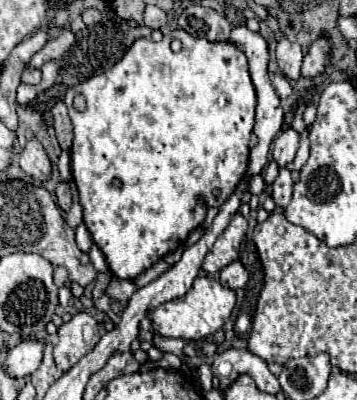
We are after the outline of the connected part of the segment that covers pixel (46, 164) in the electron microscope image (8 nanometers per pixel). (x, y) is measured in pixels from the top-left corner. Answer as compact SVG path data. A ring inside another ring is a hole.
M38 139L28 141L28 145L20 153L20 167L24 173L28 173L38 181L46 181L50 177L50 171L52 171L50 159Z

